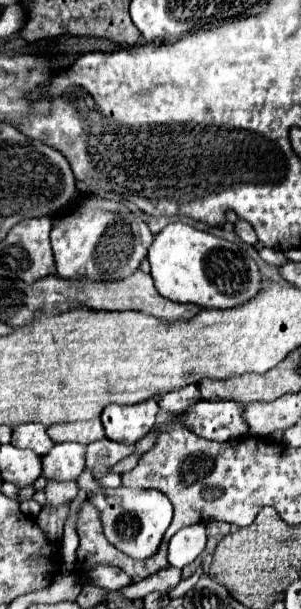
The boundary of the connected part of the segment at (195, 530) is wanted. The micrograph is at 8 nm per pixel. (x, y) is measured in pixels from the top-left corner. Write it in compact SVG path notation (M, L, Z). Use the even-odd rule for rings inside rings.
M193 524L179 530L169 542L169 564L183 568L191 564L205 550L206 524Z

